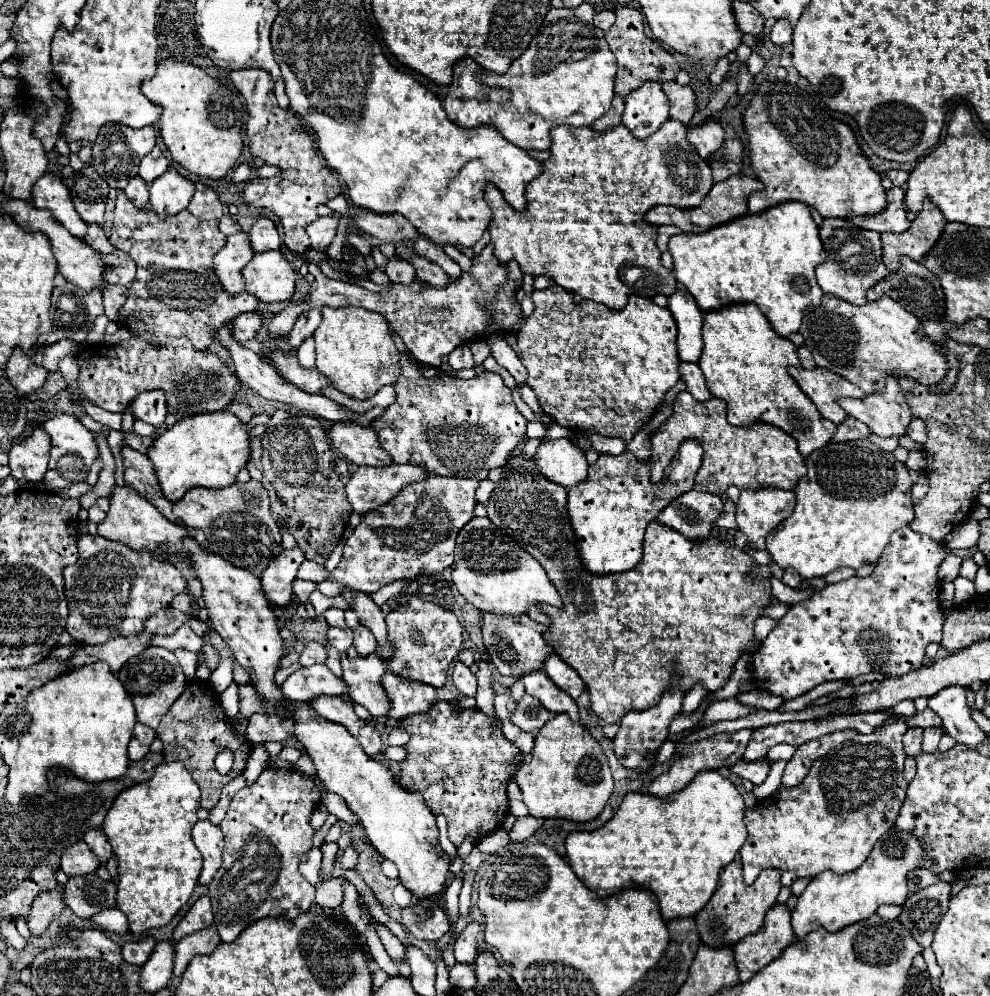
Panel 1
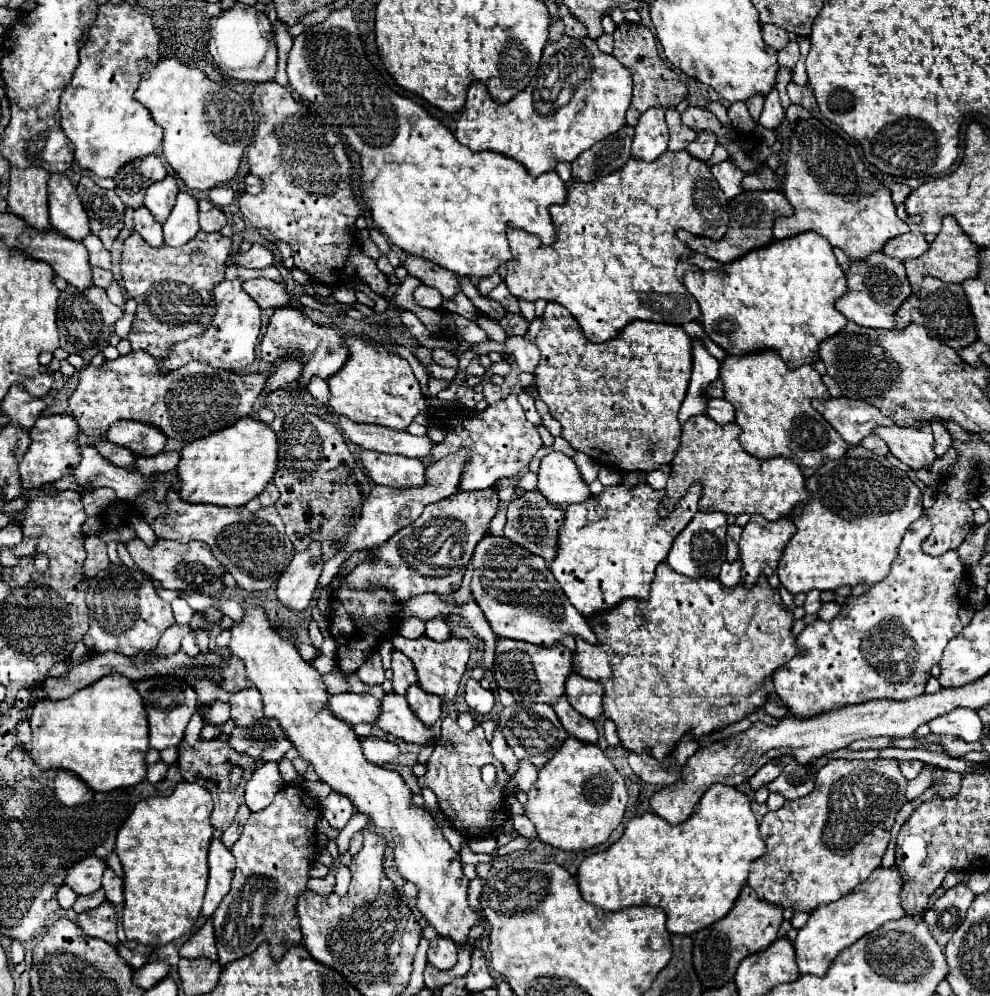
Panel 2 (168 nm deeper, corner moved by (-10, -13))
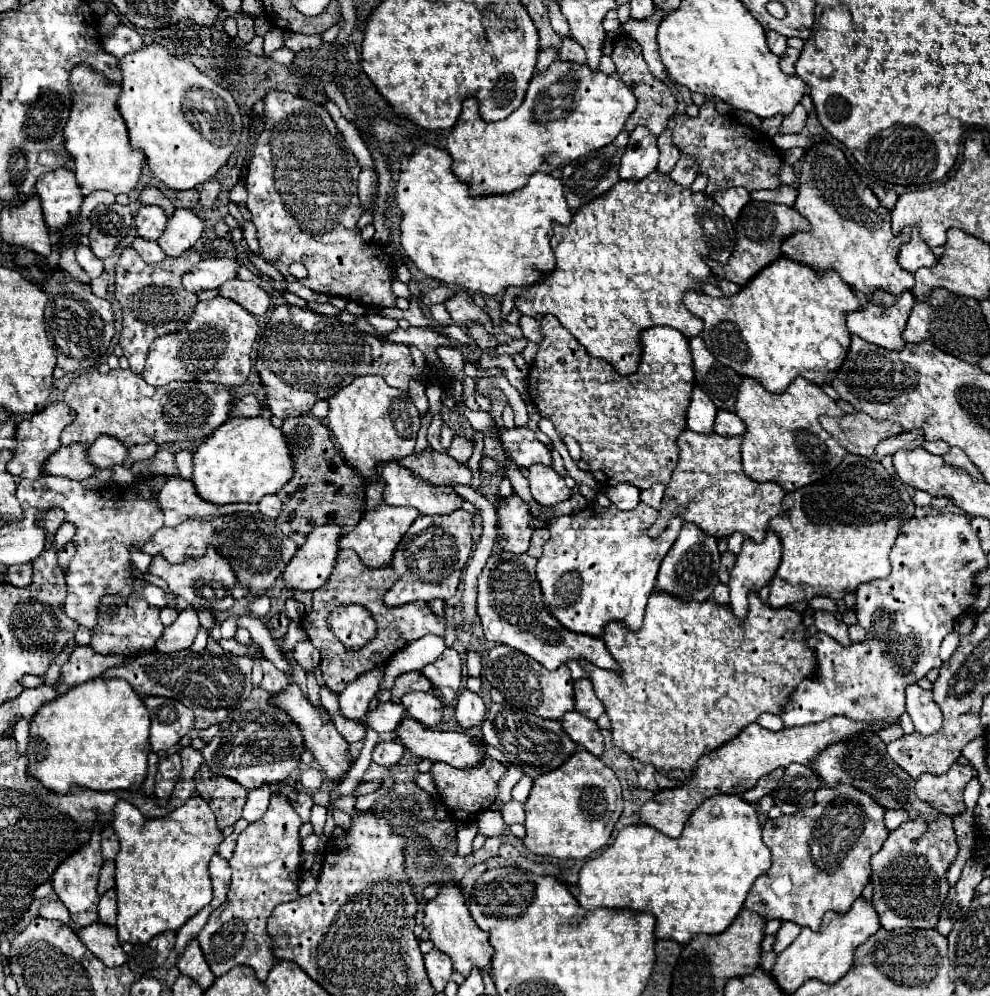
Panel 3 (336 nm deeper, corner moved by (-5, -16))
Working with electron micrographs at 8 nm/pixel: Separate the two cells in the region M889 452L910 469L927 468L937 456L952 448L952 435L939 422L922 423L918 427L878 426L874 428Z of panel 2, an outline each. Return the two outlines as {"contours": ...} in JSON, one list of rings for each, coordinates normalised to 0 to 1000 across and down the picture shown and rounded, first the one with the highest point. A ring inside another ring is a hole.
{"contours":[[[[941,423],[938,426],[943,437],[943,455],[952,458],[959,450],[962,450],[962,437],[957,434],[952,425]]],[[[938,425],[919,430],[906,426],[887,428],[882,435],[895,445],[901,457],[919,471],[936,470],[946,460],[943,455],[943,437]]]]}

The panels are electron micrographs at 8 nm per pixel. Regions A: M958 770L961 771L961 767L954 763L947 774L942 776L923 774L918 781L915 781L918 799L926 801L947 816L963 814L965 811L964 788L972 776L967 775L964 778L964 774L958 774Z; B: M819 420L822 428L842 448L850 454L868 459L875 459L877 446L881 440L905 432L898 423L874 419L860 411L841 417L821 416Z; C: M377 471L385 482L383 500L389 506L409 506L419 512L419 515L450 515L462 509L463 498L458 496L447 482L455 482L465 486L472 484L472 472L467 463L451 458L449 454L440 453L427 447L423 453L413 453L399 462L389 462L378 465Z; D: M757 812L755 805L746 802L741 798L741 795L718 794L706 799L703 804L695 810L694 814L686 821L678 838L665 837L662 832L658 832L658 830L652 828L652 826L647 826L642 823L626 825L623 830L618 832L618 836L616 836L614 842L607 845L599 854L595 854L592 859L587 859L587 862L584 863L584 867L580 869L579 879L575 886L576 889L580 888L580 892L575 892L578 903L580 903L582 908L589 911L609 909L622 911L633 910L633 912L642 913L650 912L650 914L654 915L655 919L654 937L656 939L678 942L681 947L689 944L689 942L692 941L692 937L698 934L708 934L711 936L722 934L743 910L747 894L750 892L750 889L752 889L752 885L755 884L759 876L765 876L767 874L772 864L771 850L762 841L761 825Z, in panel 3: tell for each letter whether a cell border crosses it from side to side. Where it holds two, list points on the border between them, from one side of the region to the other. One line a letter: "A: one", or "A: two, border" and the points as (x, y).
A: one
B: one
C: two, border (396, 462), (415, 472), (429, 483), (446, 485)
D: one

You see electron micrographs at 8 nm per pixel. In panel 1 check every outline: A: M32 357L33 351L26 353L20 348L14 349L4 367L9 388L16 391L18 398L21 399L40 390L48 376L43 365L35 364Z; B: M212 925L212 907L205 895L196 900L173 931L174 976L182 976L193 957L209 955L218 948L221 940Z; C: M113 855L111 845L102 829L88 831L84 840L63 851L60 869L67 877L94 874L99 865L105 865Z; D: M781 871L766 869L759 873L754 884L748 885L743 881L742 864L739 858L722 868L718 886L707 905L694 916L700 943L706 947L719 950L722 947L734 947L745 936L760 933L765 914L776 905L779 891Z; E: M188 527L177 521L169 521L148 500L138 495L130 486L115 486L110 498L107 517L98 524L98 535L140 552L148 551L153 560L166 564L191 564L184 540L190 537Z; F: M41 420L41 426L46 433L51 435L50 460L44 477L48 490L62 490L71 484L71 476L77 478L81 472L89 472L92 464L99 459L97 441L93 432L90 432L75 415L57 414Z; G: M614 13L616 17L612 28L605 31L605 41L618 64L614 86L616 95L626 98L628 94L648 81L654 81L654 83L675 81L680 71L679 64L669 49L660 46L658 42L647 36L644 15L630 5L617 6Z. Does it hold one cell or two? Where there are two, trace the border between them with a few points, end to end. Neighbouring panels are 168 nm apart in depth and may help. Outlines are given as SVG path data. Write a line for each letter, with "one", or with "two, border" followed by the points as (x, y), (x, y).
A: one
B: two, border (211, 925), (202, 930), (189, 933), (174, 943)
C: two, border (84, 840), (92, 852), (101, 864)
D: one
E: one
F: one
G: one

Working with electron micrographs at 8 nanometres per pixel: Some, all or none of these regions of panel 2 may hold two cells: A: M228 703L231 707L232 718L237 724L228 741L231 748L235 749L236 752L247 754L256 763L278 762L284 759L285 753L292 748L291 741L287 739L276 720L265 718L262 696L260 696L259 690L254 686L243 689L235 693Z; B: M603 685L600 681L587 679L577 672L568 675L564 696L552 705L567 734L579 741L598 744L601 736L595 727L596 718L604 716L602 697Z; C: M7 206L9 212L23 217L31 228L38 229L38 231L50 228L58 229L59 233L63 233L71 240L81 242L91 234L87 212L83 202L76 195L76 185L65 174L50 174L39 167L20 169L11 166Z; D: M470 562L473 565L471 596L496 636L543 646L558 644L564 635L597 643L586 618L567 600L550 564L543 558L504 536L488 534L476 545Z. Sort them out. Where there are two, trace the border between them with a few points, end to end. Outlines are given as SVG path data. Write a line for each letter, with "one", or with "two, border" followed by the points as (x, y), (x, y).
A: one
B: two, border (565, 695), (572, 706), (592, 720)
C: two, border (51, 174), (47, 181), (47, 212), (50, 227)
D: one

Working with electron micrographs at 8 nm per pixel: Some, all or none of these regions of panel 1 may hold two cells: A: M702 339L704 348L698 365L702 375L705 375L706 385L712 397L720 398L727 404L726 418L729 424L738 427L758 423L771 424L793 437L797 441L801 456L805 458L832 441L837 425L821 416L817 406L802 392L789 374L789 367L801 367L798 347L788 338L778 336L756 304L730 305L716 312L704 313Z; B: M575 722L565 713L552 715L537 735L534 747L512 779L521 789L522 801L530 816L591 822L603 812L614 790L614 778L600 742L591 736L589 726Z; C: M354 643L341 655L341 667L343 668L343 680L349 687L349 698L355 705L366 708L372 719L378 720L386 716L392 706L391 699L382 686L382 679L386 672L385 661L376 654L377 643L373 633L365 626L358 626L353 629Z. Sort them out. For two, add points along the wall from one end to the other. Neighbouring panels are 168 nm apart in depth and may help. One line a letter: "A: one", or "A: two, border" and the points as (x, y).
A: one
B: one
C: two, border (352, 644), (357, 653), (363, 658), (373, 652), (375, 653)

